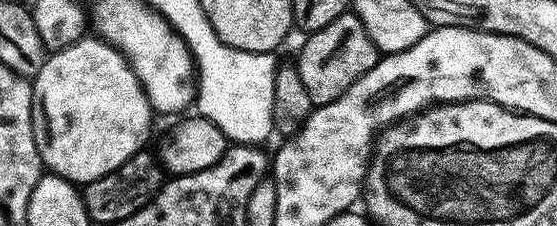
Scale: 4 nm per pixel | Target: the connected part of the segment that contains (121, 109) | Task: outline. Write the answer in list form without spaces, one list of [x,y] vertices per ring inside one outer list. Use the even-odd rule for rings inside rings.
[[[87,35],[76,44],[67,49],[51,52],[46,61],[40,67],[38,76],[33,78],[32,88],[32,119],[34,120],[34,138],[38,154],[42,157],[42,164],[55,177],[62,177],[66,181],[73,181],[79,187],[85,187],[96,179],[100,179],[109,173],[115,173],[125,161],[130,161],[136,154],[147,148],[146,140],[150,137],[150,124],[156,118],[155,110],[149,99],[146,98],[144,87],[139,83],[138,77],[130,68],[130,62],[124,56],[121,49],[110,44],[105,39],[97,41],[93,35]],[[72,83],[72,93],[92,93],[92,101],[88,101],[92,107],[88,107],[92,113],[88,117],[42,117],[40,107],[40,95],[60,95],[60,85]]]

